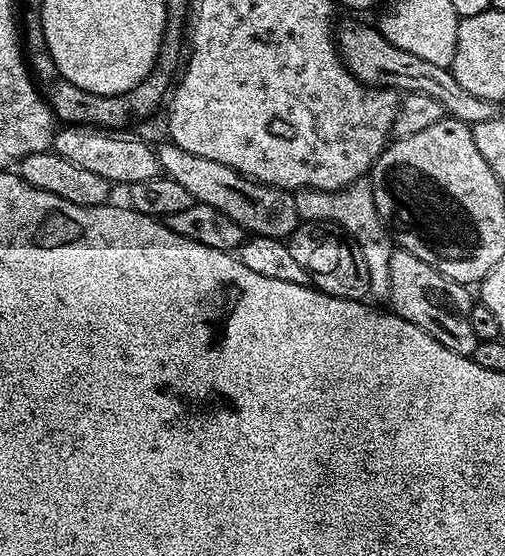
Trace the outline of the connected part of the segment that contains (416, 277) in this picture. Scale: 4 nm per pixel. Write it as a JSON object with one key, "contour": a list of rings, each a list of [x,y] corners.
{"contour":[[[404,250],[394,251],[390,262],[390,296],[392,311],[402,316],[407,322],[419,326],[435,342],[443,342],[447,350],[455,350],[455,354],[472,356],[477,345],[475,330],[471,330],[471,310],[475,303],[469,297],[470,289],[464,284],[456,284],[439,274],[437,268],[427,266],[415,254]]]}

